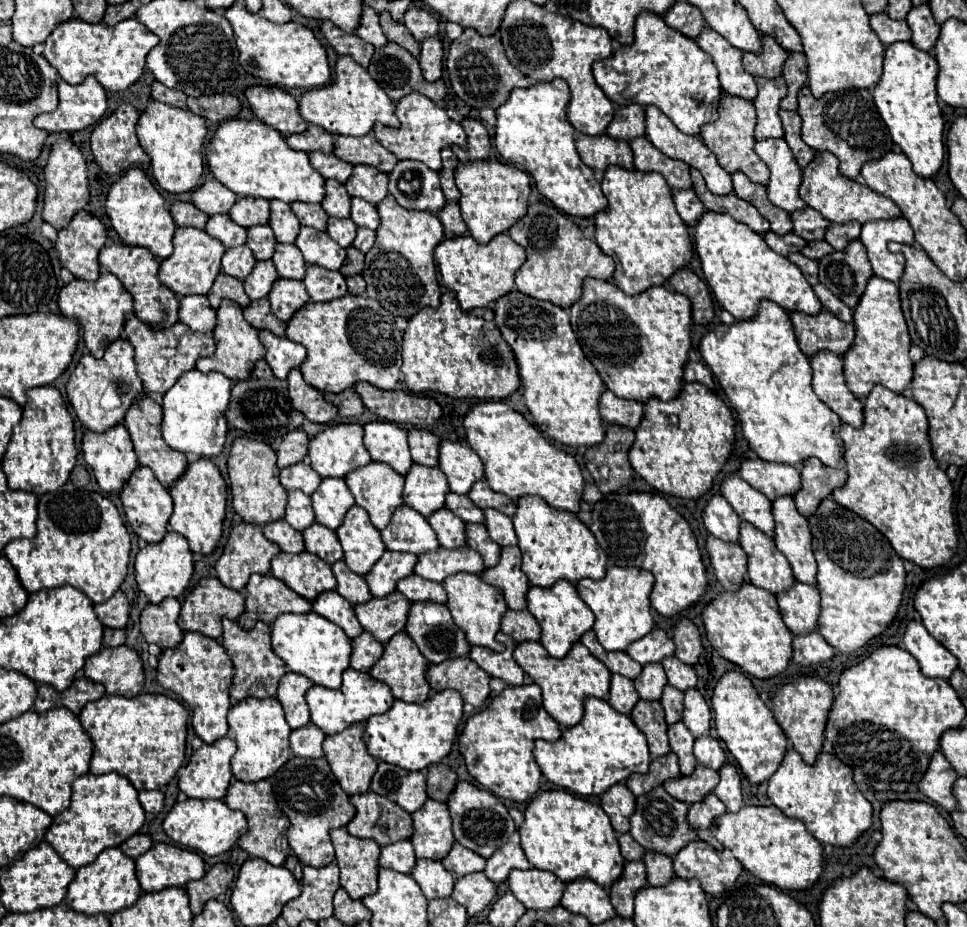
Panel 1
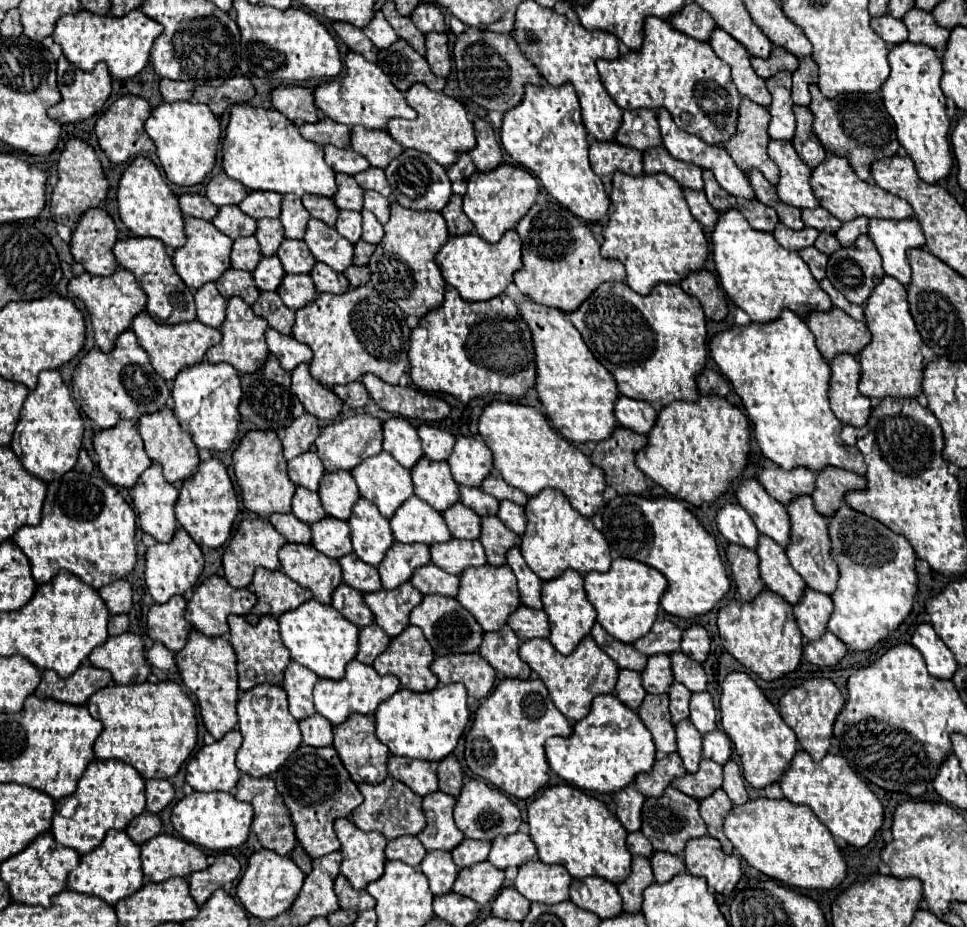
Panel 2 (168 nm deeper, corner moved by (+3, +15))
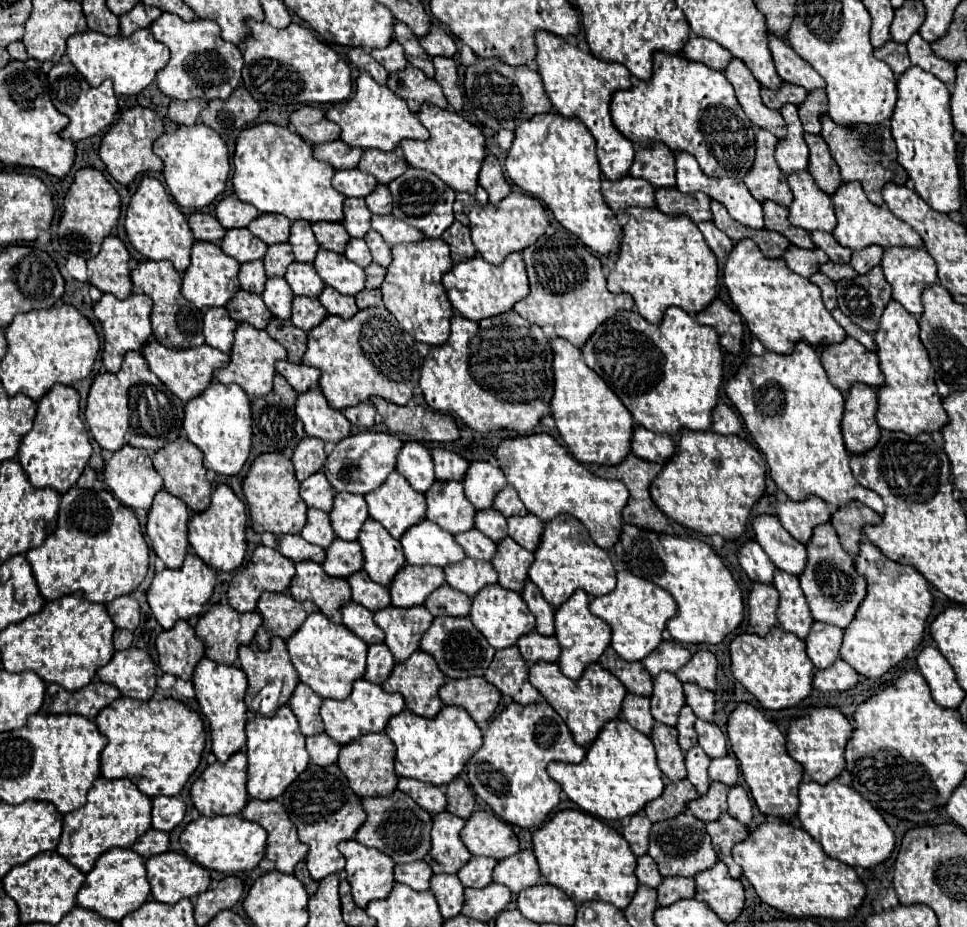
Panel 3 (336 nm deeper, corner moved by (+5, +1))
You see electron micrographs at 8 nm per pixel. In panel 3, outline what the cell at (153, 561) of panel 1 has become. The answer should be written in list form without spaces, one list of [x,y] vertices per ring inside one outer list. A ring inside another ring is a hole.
[[[187,553],[183,567],[179,569],[163,569],[161,573],[155,573],[153,583],[147,591],[147,601],[149,607],[155,615],[155,619],[159,621],[159,625],[163,629],[171,629],[175,621],[179,619],[189,619],[191,615],[201,615],[203,613],[203,605],[209,601],[211,593],[215,587],[215,571],[205,565],[197,555]]]

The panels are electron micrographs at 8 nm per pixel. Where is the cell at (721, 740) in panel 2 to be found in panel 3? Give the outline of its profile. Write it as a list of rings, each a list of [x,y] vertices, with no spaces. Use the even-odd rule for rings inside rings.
[[[729,755],[725,757],[717,757],[717,759],[711,759],[711,765],[709,765],[709,777],[713,781],[721,781],[725,783],[727,787],[733,787],[739,779],[739,769],[737,769],[737,761]]]

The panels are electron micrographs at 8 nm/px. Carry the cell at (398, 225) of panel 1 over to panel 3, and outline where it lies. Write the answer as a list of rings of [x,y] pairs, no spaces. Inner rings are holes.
[[[421,239],[409,245],[397,245],[391,249],[393,261],[387,267],[381,293],[383,305],[397,319],[399,327],[407,331],[413,339],[427,345],[443,345],[449,337],[449,319],[453,307],[447,299],[445,287],[441,285],[441,275],[451,269],[449,247],[443,239]]]

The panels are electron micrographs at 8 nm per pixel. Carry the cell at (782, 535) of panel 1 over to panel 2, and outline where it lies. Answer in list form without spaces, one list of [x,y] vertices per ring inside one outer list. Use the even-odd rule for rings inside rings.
[[[807,495],[797,497],[791,505],[787,505],[787,511],[791,517],[791,545],[787,549],[787,557],[793,565],[793,569],[805,579],[809,589],[831,595],[833,589],[837,587],[839,569],[837,569],[837,561],[833,561],[833,555],[831,555],[827,517],[817,513],[813,499]]]

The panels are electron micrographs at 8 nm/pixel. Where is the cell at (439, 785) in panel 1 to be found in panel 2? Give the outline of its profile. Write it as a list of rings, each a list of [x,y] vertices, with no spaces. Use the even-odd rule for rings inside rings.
[[[455,755],[445,757],[445,761],[437,763],[437,775],[439,775],[439,789],[445,791],[447,795],[459,797],[461,787],[463,787],[463,769],[459,765],[459,761],[455,759]]]

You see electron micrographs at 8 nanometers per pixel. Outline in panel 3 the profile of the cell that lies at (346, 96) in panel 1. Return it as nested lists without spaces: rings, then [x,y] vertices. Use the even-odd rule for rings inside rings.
[[[369,73],[357,77],[357,91],[351,99],[335,103],[327,113],[327,119],[341,127],[341,141],[349,147],[393,151],[401,139],[427,139],[429,131],[419,123],[417,115],[409,111],[407,103],[393,95],[385,85],[379,85]]]

